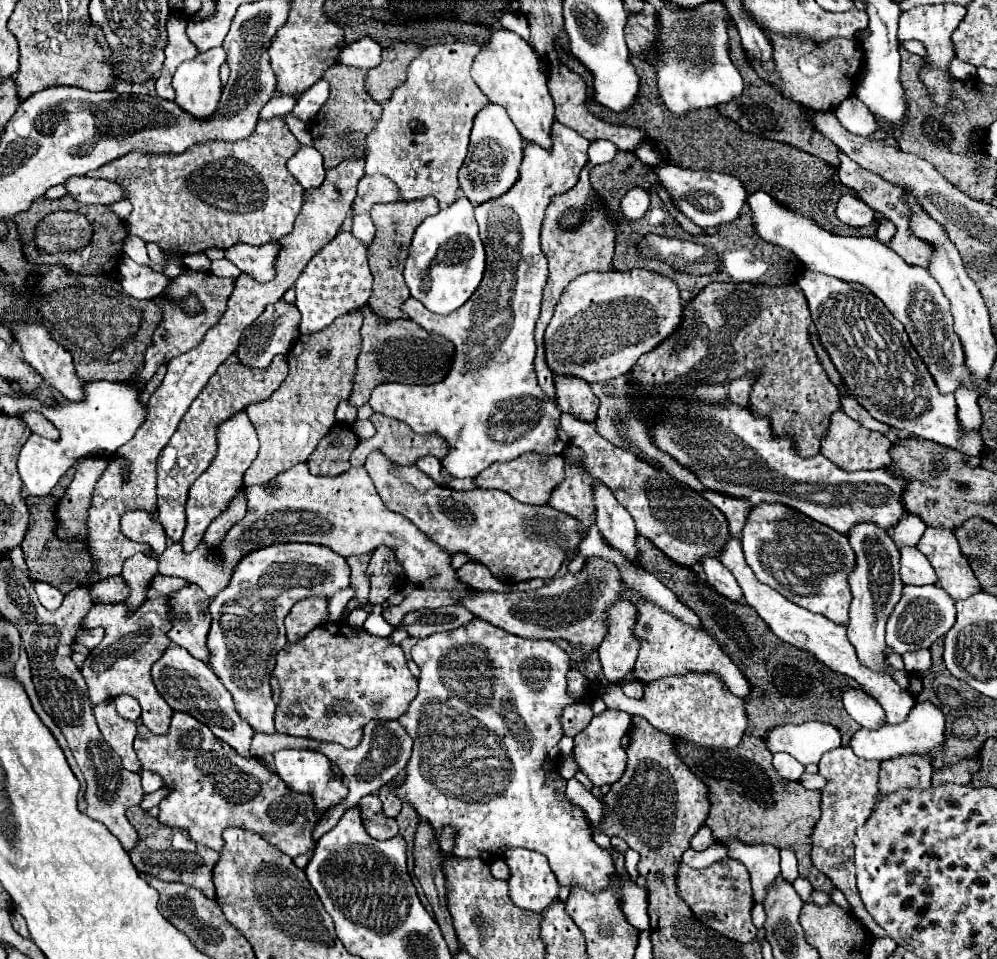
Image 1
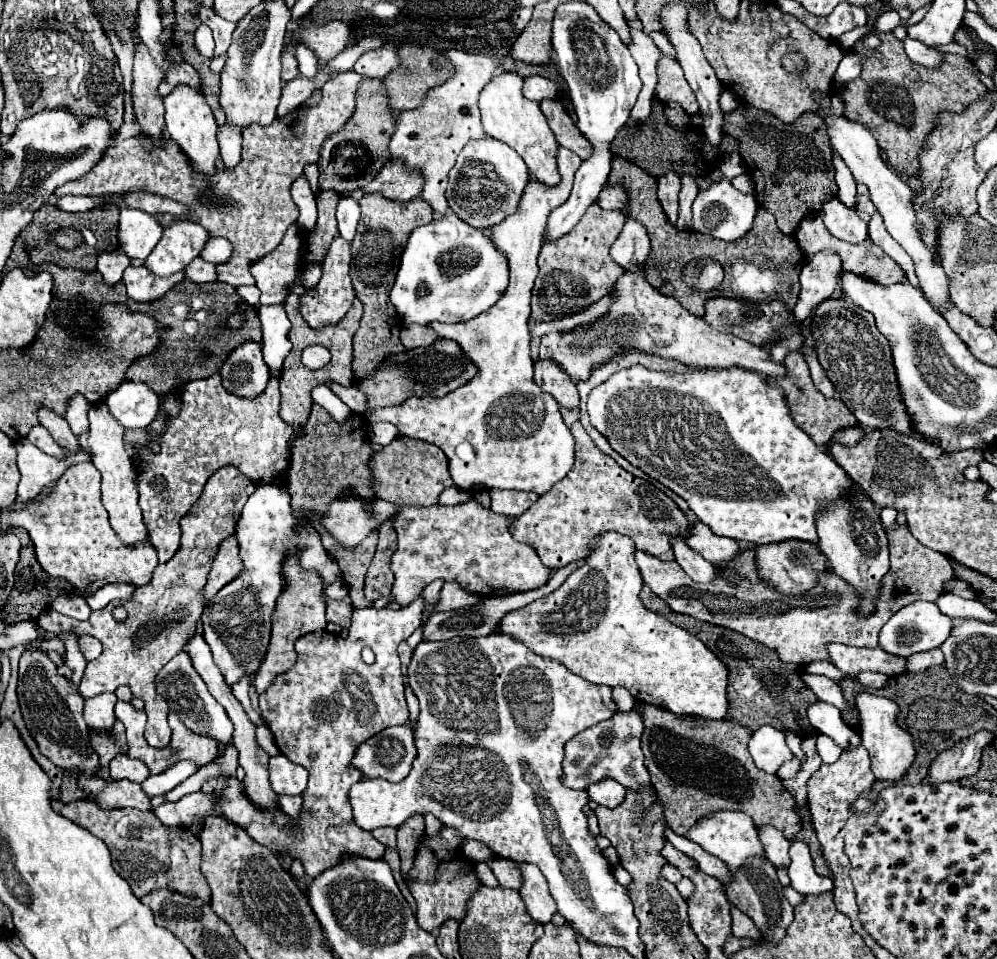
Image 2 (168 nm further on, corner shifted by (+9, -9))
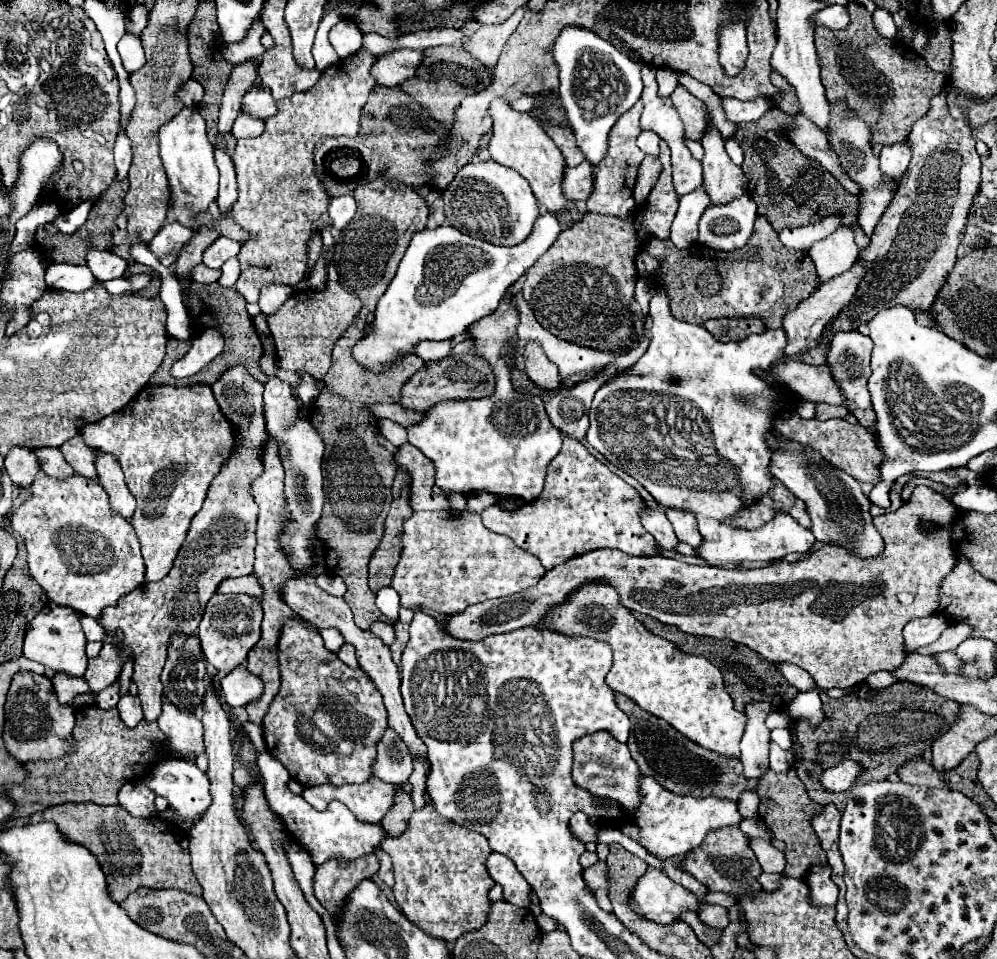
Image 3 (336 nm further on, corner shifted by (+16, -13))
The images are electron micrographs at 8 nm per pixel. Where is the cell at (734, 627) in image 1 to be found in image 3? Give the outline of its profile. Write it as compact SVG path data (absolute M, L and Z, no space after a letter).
M634 613L634 617L652 633L656 633L658 637L668 639L672 645L676 645L680 651L690 653L690 655L702 655L706 657L710 663L714 663L722 673L724 673L724 683L726 683L726 691L734 701L736 711L744 711L744 707L752 701L768 701L772 705L778 707L778 711L782 711L782 707L788 707L792 695L796 695L798 691L782 677L780 671L776 671L776 667L772 663L768 663L766 659L760 659L760 655L756 655L756 651L748 649L748 647L740 647L738 643L732 643L730 639L722 639L716 641L712 637L692 637L686 633L680 633L678 627L672 625L662 625L660 621L646 617L646 615L638 615Z

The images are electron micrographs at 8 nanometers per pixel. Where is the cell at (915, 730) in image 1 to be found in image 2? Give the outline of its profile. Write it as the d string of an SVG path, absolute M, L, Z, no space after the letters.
M817 701L807 709L807 717L819 733L829 735L843 751L853 751L855 747L861 745L861 735L841 719L837 707Z

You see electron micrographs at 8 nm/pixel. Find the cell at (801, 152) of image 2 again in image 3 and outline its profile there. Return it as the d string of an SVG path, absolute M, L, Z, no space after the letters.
M772 107L760 121L740 123L734 137L744 149L742 171L748 177L748 193L758 205L758 215L766 217L776 231L786 227L806 227L830 215L840 215L840 225L852 225L856 221L858 199L844 191L844 187L840 187L840 183L820 163L804 157L780 133L780 127L788 119L792 119L792 115Z

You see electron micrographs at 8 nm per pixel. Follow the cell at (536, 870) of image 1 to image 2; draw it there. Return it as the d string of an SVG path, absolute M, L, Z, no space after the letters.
M515 863L515 865L519 867L521 877L523 877L519 895L527 907L527 913L537 923L543 923L543 925L549 923L557 907L555 907L553 897L549 895L549 887L543 873L533 863Z

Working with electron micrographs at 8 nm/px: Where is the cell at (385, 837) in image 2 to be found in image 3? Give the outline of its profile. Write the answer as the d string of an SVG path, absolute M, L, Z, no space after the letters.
M376 849L376 855L380 859L380 869L378 869L378 877L384 885L388 885L390 889L394 887L394 877L392 877L392 863L388 859L388 855L382 849Z

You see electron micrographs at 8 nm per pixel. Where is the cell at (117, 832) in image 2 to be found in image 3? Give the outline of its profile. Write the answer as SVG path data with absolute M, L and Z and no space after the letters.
M66 803L32 815L26 823L54 821L58 831L72 843L86 847L100 863L106 875L108 893L116 903L122 903L140 887L146 889L182 889L192 895L202 895L202 887L192 873L188 853L188 833L160 817L132 817L122 807L102 807L96 803Z

